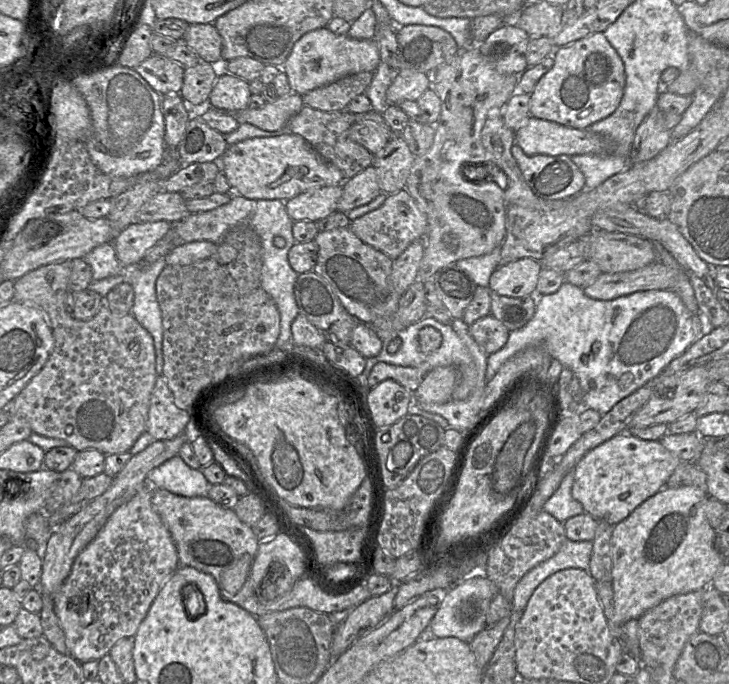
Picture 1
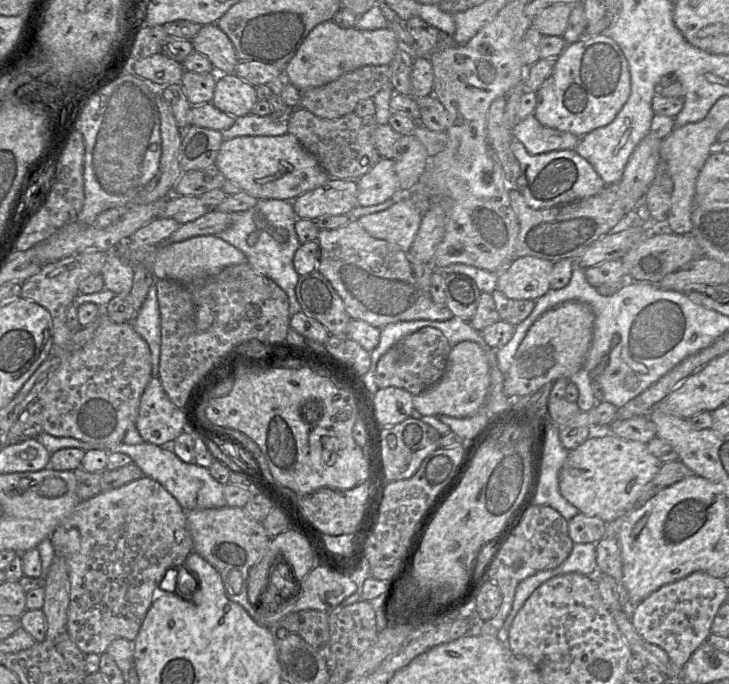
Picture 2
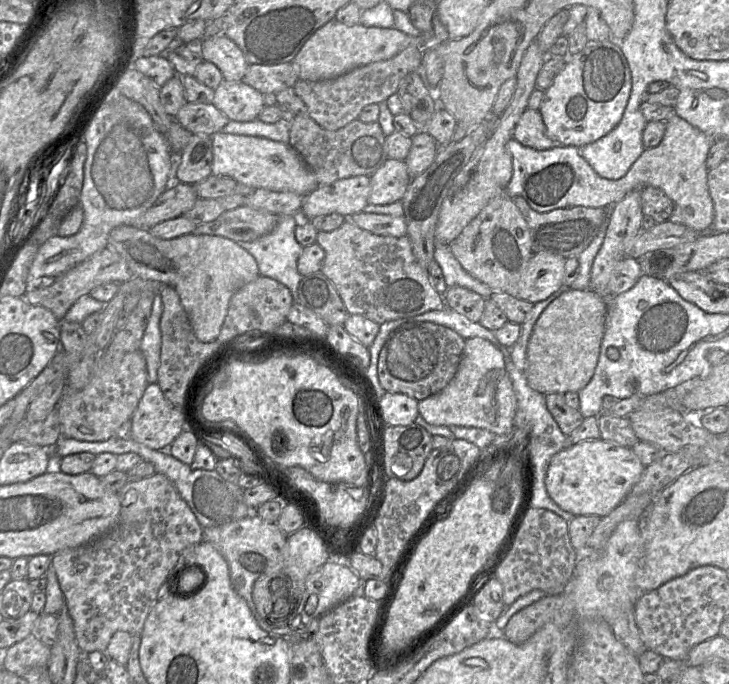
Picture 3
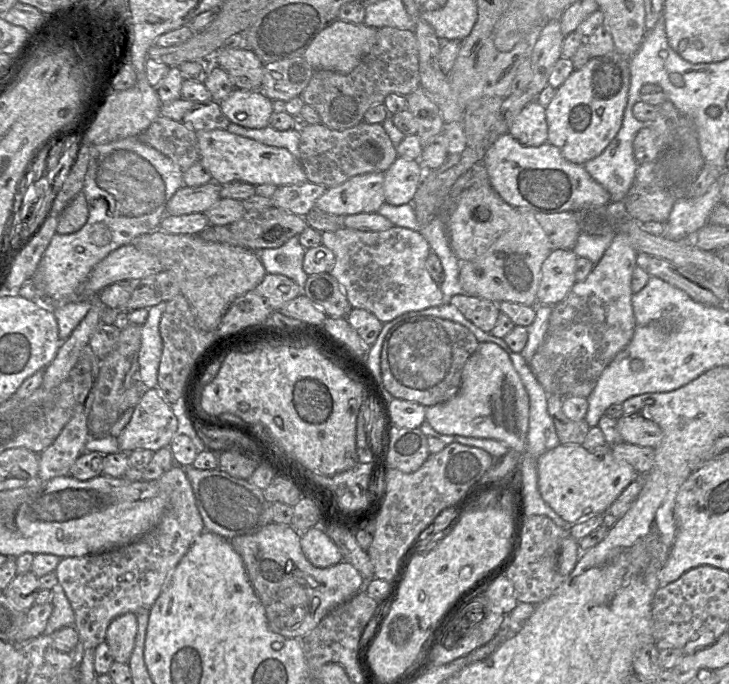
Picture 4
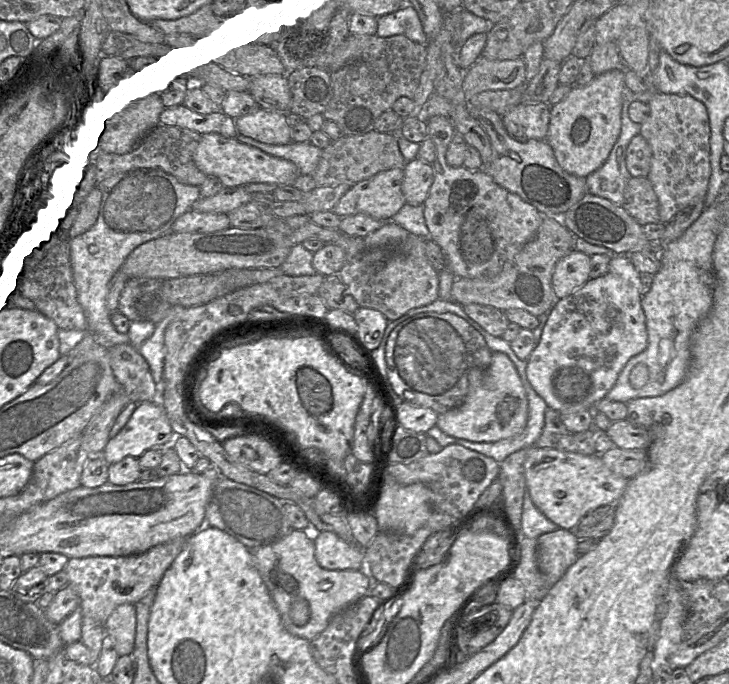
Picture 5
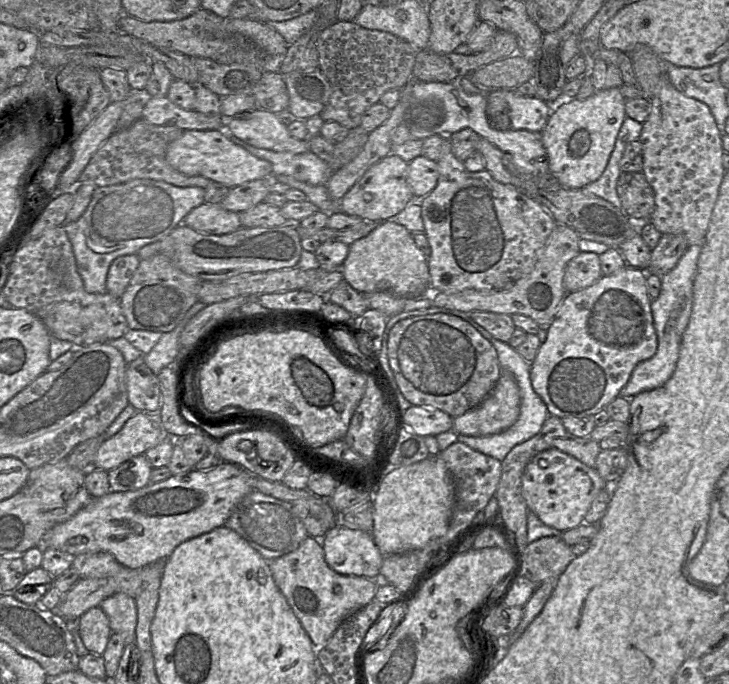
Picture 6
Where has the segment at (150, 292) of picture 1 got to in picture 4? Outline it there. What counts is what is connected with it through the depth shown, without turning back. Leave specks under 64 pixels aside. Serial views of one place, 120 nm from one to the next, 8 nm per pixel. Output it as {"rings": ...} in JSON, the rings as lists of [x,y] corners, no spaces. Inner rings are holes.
{"rings":[[[161,302],[149,308],[148,318],[142,325],[141,346],[138,353],[138,381],[145,389],[157,387],[158,368],[162,356],[159,325],[166,310],[166,303]]]}

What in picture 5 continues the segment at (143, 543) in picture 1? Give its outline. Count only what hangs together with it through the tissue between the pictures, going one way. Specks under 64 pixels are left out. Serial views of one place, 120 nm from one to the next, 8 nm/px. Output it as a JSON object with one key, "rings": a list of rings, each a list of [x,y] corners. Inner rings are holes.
{"rings":[[[179,537],[129,556],[90,556],[70,558],[64,567],[69,584],[81,599],[83,616],[105,625],[111,613],[122,604],[136,604],[149,591],[156,589],[164,573],[182,551],[188,537]]]}

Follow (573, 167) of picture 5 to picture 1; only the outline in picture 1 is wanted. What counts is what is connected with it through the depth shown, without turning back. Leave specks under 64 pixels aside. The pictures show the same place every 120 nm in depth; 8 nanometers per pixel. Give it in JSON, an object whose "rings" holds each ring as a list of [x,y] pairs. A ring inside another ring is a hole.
{"rings":[[[602,32],[556,48],[554,65],[530,94],[530,116],[576,129],[588,129],[618,107],[625,88],[624,63]]]}

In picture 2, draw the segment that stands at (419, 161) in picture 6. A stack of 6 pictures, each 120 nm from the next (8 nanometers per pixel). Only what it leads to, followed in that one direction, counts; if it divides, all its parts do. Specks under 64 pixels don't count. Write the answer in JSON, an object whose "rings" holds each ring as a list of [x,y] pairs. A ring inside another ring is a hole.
{"rings":[[[381,158],[370,171],[357,180],[357,184],[357,206],[373,206],[391,198],[398,191],[393,160]]]}

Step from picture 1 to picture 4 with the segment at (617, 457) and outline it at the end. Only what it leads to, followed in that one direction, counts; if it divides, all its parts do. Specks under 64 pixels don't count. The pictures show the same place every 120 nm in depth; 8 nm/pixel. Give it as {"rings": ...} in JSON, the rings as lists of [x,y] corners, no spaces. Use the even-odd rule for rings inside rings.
{"rings":[[[560,444],[538,458],[537,475],[542,499],[564,521],[574,524],[603,514],[639,473],[617,460],[608,445],[587,449],[577,444]]]}

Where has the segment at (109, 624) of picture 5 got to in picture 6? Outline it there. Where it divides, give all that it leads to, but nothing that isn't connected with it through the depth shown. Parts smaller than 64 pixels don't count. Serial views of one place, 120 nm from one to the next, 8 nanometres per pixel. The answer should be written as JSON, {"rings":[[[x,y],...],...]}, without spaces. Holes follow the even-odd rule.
{"rings":[[[115,593],[105,598],[98,607],[108,616],[113,633],[121,635],[126,644],[135,643],[137,607],[133,597]]]}

